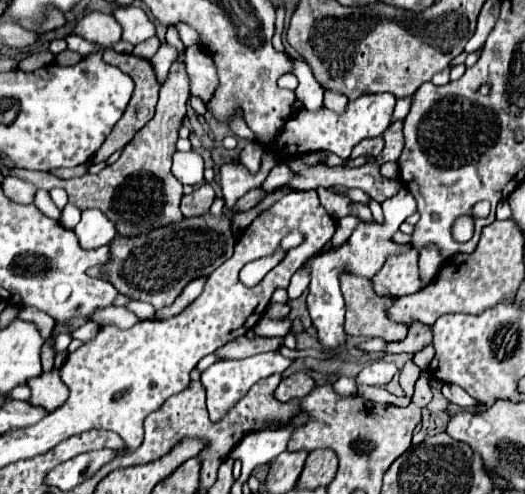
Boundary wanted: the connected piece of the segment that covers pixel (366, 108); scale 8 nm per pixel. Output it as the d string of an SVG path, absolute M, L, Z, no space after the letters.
M364 94L364 96L348 102L348 106L342 114L328 110L328 108L320 108L316 112L310 112L306 108L296 110L288 116L280 136L272 142L270 150L282 160L304 156L310 152L322 152L322 150L334 152L340 158L348 158L352 148L360 140L376 138L376 136L384 134L384 130L390 126L394 102L396 102L396 98L392 94Z

